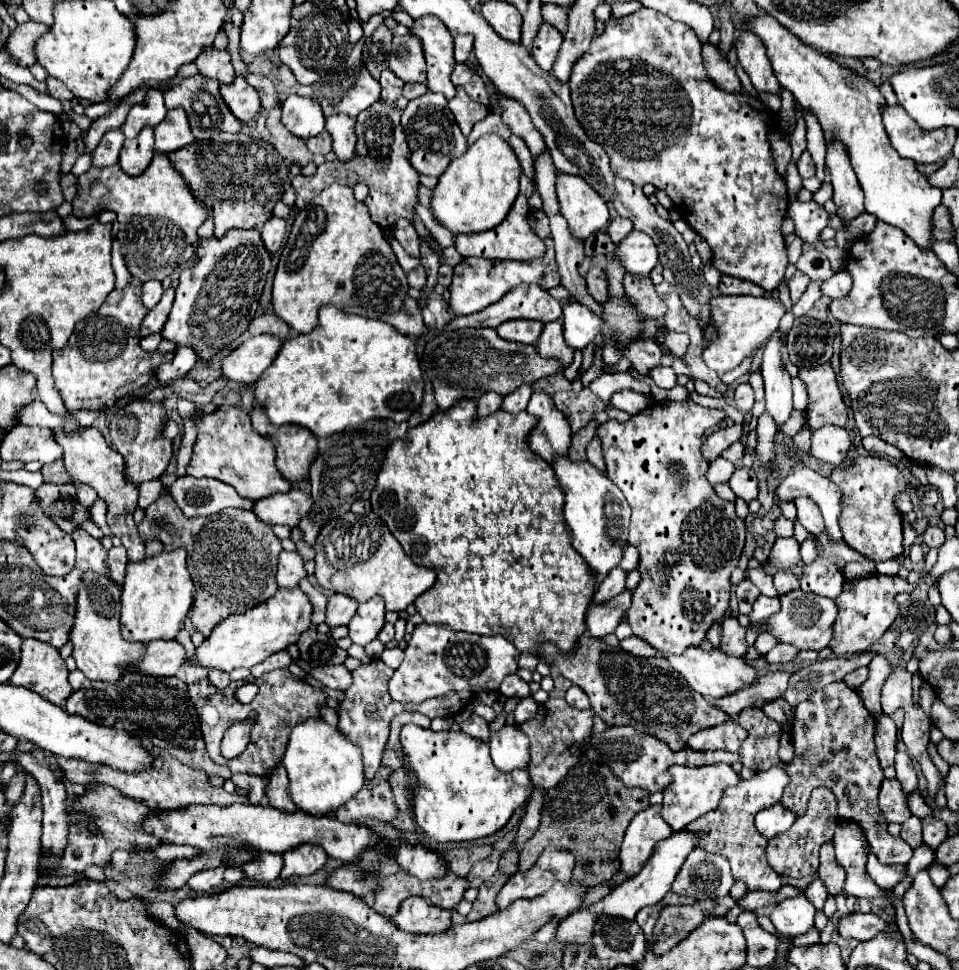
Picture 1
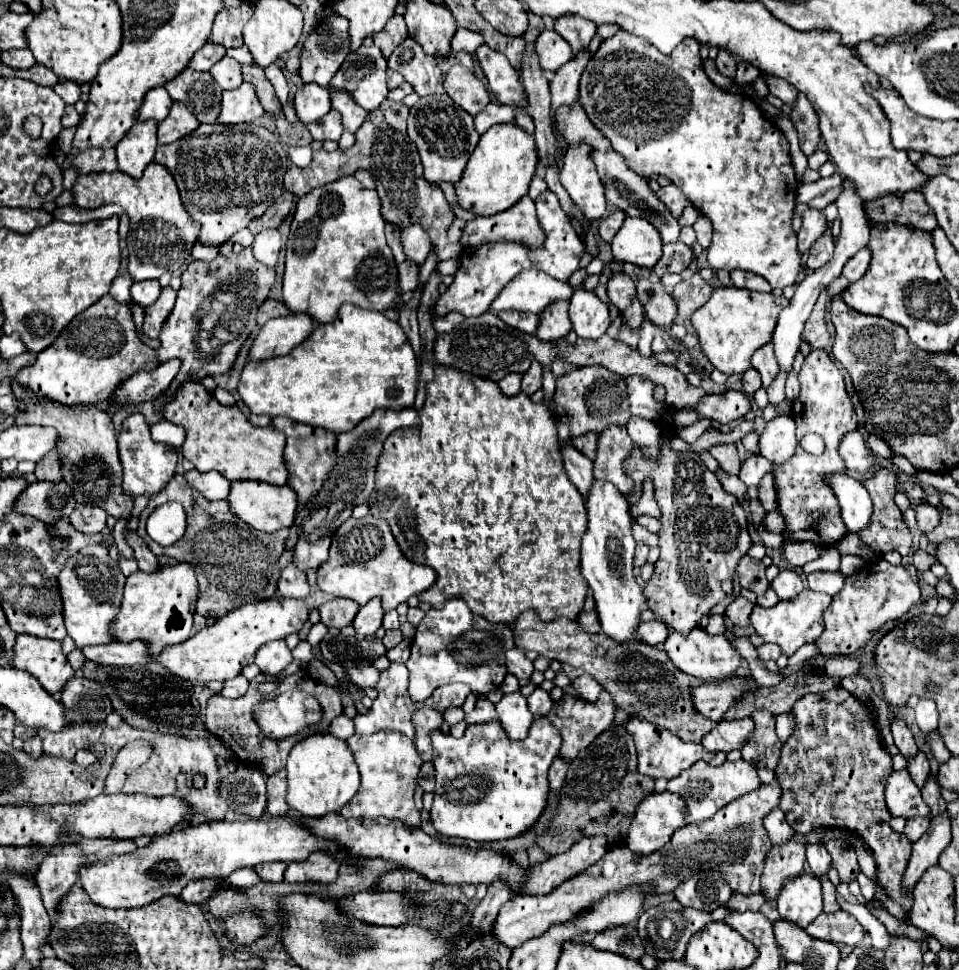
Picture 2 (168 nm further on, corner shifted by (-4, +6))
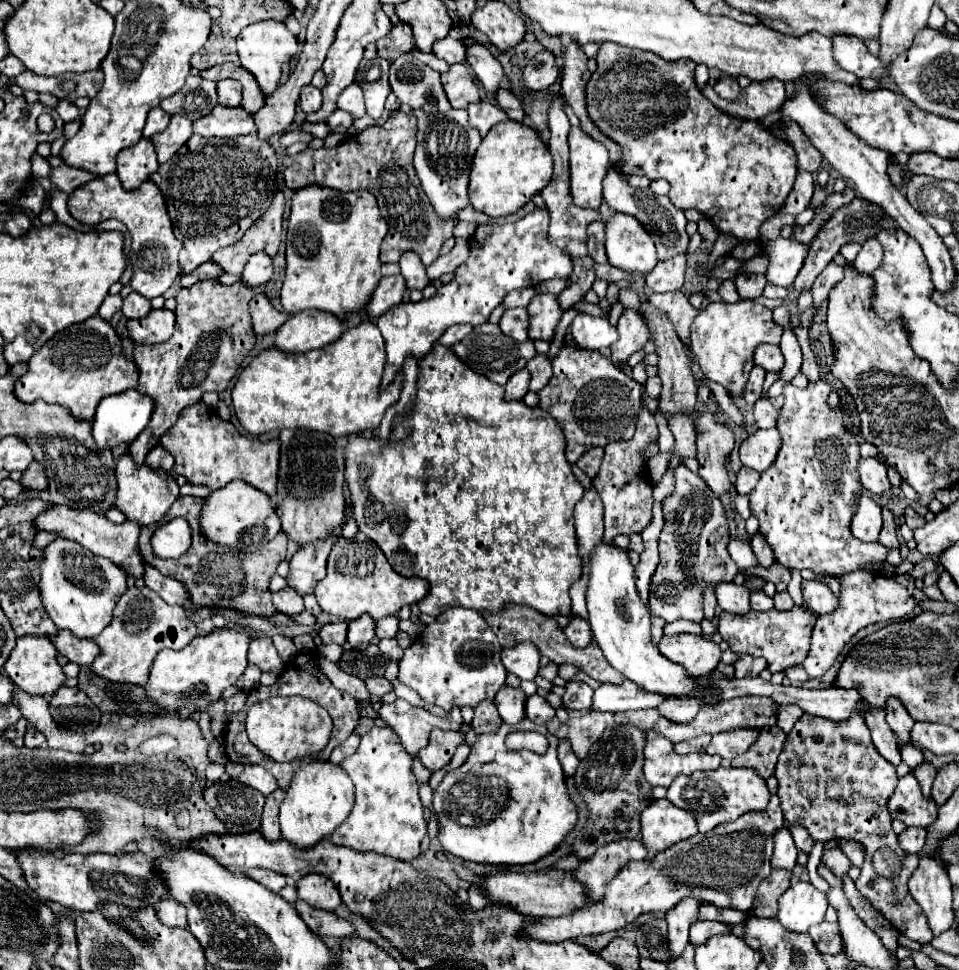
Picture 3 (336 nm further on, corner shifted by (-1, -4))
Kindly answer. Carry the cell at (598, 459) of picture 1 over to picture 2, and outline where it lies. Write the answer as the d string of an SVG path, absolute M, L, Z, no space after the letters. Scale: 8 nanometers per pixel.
M608 426L598 436L598 450L594 460L594 478L612 482L622 494L632 490L632 480L622 470L622 460L628 456L632 440L624 426Z

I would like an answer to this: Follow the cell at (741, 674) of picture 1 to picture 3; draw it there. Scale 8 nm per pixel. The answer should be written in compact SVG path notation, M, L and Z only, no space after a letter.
M673 634L663 636L657 644L661 654L677 664L683 664L691 676L705 676L721 660L721 650L715 642L697 634Z

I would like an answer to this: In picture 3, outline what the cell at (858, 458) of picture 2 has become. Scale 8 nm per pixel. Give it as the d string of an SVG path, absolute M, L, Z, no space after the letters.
M861 458L859 460L859 476L861 476L863 488L873 494L883 494L883 492L891 490L887 470L877 458Z

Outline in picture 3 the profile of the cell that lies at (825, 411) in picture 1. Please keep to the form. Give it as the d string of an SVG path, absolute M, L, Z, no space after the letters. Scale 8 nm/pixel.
M825 380L811 382L805 390L785 384L785 404L779 410L777 430L781 432L781 448L775 462L761 472L757 488L751 492L751 514L759 520L759 532L775 552L775 562L785 568L811 570L819 576L841 580L845 574L867 566L879 566L887 558L887 548L879 542L867 544L851 534L851 518L857 512L857 498L861 496L861 482L857 472L859 444L855 436L843 426L841 410L827 406L831 386Z

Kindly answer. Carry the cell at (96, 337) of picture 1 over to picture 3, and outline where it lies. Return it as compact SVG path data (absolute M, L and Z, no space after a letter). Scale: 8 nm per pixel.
M95 314L89 320L73 324L47 340L31 356L29 370L15 382L13 392L25 404L45 400L49 404L61 404L69 408L77 420L91 420L101 398L135 386L137 368L125 358L121 338L109 322Z

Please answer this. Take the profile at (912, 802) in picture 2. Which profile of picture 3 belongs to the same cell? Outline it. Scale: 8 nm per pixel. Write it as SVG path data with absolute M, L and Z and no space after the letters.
M913 774L899 778L899 784L889 800L889 812L905 826L931 826L937 820L937 804L921 794L919 782Z

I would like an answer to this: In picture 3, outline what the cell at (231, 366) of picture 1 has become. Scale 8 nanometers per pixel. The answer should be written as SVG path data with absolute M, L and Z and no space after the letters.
M303 310L291 314L277 330L275 346L285 352L309 352L335 342L345 332L345 322L331 312Z

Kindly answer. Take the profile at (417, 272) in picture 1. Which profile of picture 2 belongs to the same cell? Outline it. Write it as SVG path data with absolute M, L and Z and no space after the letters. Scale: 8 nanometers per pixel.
M404 260L398 266L398 276L400 276L400 288L402 292L412 292L418 288L418 274L420 274L420 266L412 260Z

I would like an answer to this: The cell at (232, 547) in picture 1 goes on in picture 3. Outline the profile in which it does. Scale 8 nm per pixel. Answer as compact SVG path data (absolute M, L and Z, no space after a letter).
M179 496L173 504L173 508L169 510L169 518L187 518L189 526L193 528L193 542L189 546L189 550L177 558L177 560L163 560L157 558L151 550L151 534L157 528L141 528L141 536L139 536L139 544L141 544L141 552L145 556L145 562L151 564L153 568L157 568L161 574L171 576L179 582L183 582L187 586L187 590L191 592L193 600L197 600L197 604L221 604L223 608L241 608L241 612L249 612L249 614L259 614L259 616L271 616L275 612L275 606L271 602L271 592L269 592L269 580L275 574L279 562L285 560L285 552L287 552L287 540L285 534L279 532L279 536L275 536L267 546L263 546L257 552L245 554L239 550L229 550L229 548L221 548L217 544L209 544L209 540L205 540L205 536L199 534L199 512L203 506L203 498L195 498L195 496Z

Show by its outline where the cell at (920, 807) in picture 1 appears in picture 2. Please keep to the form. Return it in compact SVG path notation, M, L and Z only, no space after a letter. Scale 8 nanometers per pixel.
M918 752L918 756L912 762L908 762L908 772L910 772L914 784L922 790L926 780L930 778L930 768L928 768L928 760L926 760L924 752Z

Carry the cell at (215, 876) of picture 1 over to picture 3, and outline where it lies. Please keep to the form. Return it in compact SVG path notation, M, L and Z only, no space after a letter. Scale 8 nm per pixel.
M163 898L151 904L151 908L155 908L157 918L167 924L167 926L179 926L185 928L185 908L181 908L181 904L173 904L173 900Z

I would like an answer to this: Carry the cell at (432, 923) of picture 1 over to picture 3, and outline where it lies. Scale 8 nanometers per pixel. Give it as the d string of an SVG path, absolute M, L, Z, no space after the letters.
M297 900L295 902L295 908L297 912L301 914L301 918L305 920L305 924L315 932L315 934L321 934L321 936L333 936L333 938L345 938L345 936L353 936L355 928L339 918L335 912L325 912L325 910L317 910L309 904L305 904L303 900Z

